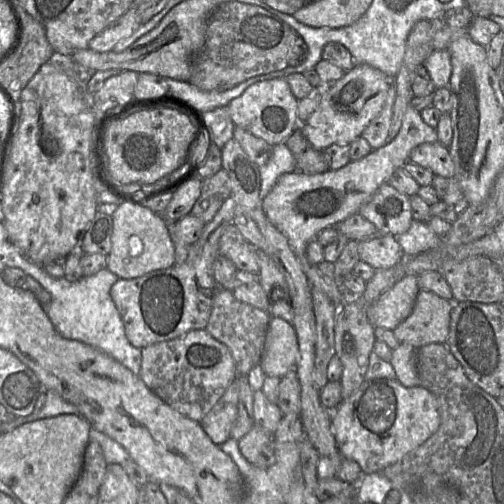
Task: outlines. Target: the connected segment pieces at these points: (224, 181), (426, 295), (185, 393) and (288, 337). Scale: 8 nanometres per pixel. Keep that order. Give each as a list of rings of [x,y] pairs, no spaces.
[[[220,169],[213,176],[202,179],[201,194],[190,214],[207,224],[229,196],[231,196],[229,177],[224,169]]]
[[[420,290],[410,315],[393,330],[395,337],[400,343],[406,342],[416,349],[445,343],[453,303],[434,292]]]
[[[193,329],[167,341],[141,349],[139,376],[145,385],[172,408],[200,422],[237,377],[229,348],[206,329]]]
[[[271,317],[260,361],[266,375],[281,379],[289,370],[295,370],[298,357],[298,341],[292,324]]]

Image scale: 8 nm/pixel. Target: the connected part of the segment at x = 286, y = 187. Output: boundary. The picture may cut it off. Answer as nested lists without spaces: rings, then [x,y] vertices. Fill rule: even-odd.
[[[409,104],[396,137],[363,158],[350,161],[338,170],[327,170],[314,175],[306,175],[295,170],[278,178],[271,191],[262,199],[262,210],[266,218],[286,237],[311,287],[322,290],[336,305],[339,304],[340,295],[348,291],[339,284],[338,278],[322,275],[317,265],[308,262],[306,258],[308,244],[316,239],[322,229],[336,227],[340,222],[358,213],[361,206],[371,199],[378,188],[388,182],[394,171],[404,167],[413,148],[422,143],[437,141],[436,130],[428,126],[423,121],[421,112]]]

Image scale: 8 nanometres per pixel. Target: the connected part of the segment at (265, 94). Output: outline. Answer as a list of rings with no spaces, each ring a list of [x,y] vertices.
[[[274,78],[257,82],[248,87],[240,96],[232,99],[227,105],[228,113],[236,127],[240,127],[254,136],[263,139],[271,146],[285,142],[295,128],[299,126],[297,119],[298,100],[293,95],[285,78]]]

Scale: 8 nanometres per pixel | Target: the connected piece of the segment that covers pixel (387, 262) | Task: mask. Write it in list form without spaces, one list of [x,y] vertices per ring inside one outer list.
[[[384,235],[357,243],[360,260],[375,270],[394,266],[404,255],[398,237]]]

